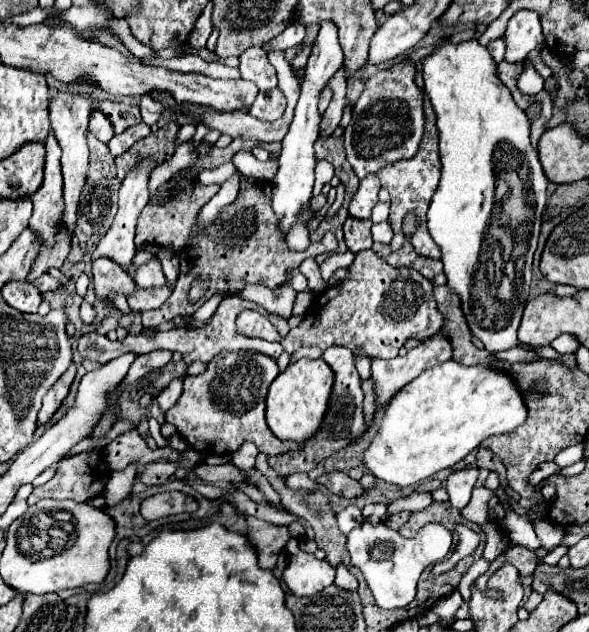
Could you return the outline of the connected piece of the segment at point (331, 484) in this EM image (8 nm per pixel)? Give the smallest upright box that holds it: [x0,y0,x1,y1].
[317,471,365,499]

